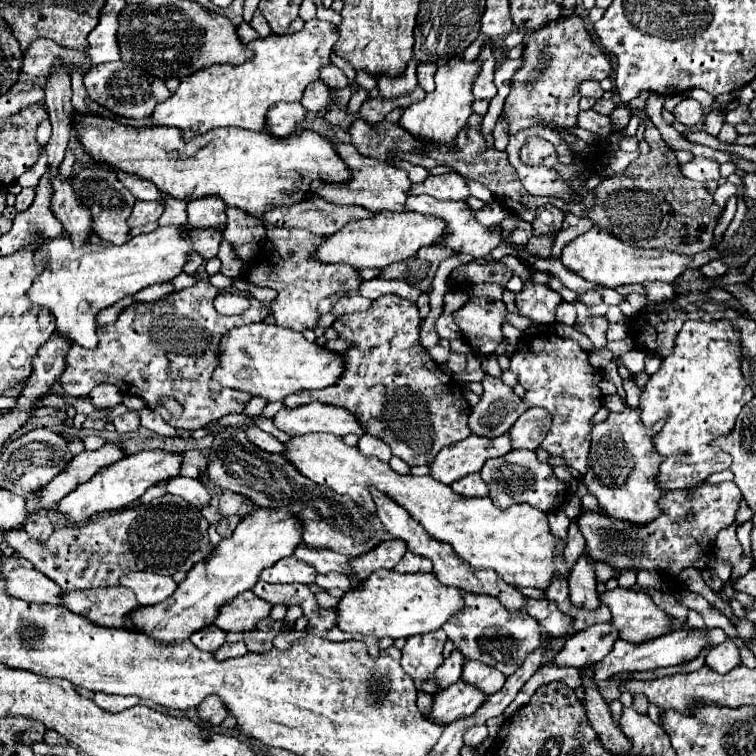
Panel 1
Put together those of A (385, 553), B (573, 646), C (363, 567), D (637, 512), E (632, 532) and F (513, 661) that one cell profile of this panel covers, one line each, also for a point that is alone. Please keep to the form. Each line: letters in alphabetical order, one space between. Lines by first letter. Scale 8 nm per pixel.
A C
B
D
E
F

